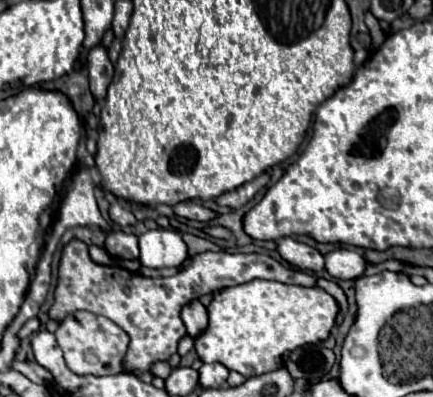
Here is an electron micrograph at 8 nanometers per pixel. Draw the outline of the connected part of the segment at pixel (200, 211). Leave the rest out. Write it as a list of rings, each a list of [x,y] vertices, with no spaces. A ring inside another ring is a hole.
[[[188,200],[188,202],[178,202],[178,204],[172,206],[172,210],[174,210],[178,216],[182,216],[182,218],[200,220],[200,222],[210,222],[210,220],[216,216],[212,210],[200,206],[200,204],[192,202],[192,200]]]

